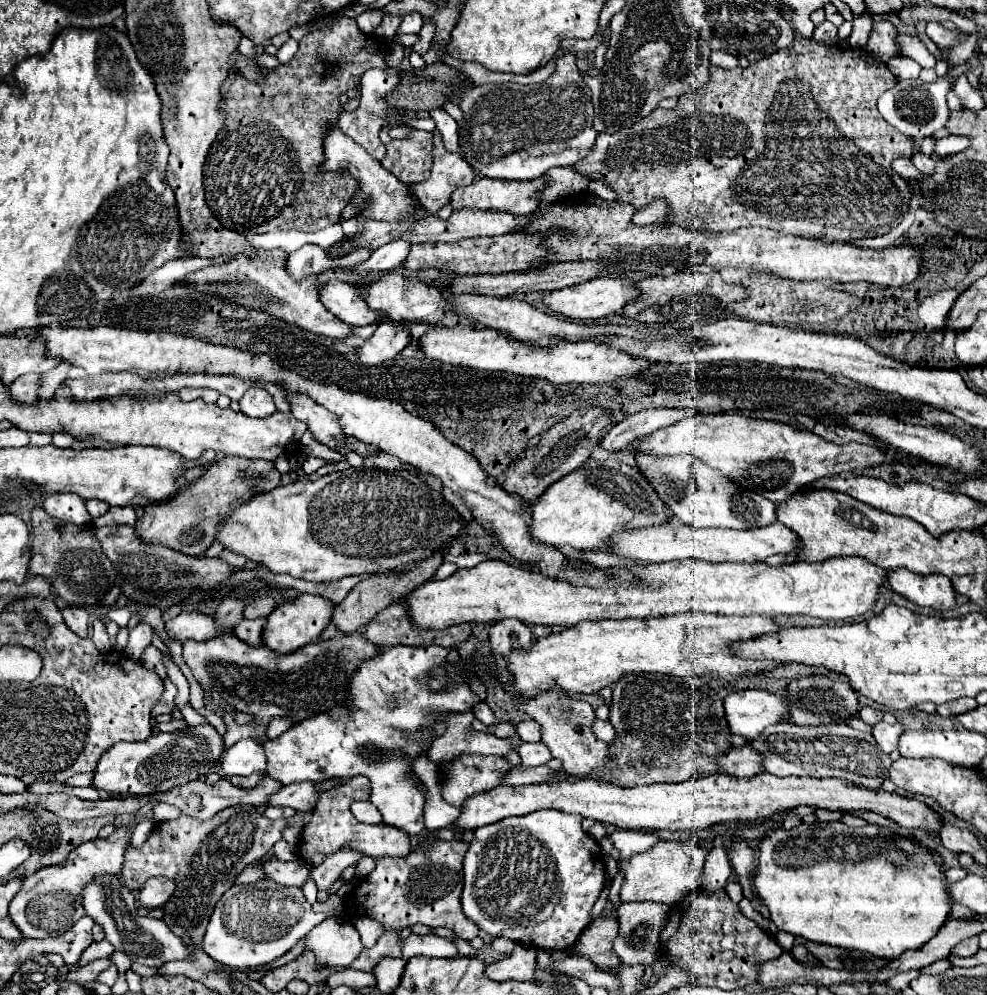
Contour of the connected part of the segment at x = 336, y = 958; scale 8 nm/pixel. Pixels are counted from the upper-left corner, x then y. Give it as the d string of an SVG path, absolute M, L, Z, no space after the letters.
M335 917L313 927L305 941L315 953L317 969L345 969L363 949L357 929L349 921Z

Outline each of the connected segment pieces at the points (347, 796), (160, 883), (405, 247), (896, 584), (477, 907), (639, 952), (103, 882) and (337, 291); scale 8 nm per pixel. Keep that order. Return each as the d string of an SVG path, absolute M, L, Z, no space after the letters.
M351 777L341 787L333 789L333 793L321 795L321 805L313 811L313 819L303 829L303 843L299 847L299 855L307 861L307 865L319 865L329 853L335 853L341 847L351 847L369 855L373 859L381 857L407 857L411 851L409 835L393 825L367 825L359 823L349 811L353 801L367 801L371 795L371 783L367 777Z
M153 877L149 879L141 893L139 893L139 901L143 907L155 909L155 907L163 907L175 893L175 881L167 879L167 877Z
M395 239L395 241L387 243L387 245L381 245L377 251L373 251L373 255L367 261L355 265L353 273L357 277L363 277L365 279L367 273L391 271L391 269L395 269L397 265L401 265L407 259L409 249L411 249L411 243L409 241Z
M893 569L885 575L887 585L921 607L951 609L955 607L955 591L949 577L943 575L917 575L909 569Z
M557 811L507 817L475 831L463 861L461 909L467 919L493 937L503 935L515 943L545 951L569 949L589 925L591 907L605 887L605 879L605 859L601 847L581 829L581 817Z
M621 903L617 909L617 921L619 921L619 933L613 941L613 951L619 955L619 959L625 965L643 965L645 975L649 977L653 973L653 963L659 953L659 933L667 925L667 905L661 903Z
M115 875L97 877L97 881L89 883L83 893L83 907L85 907L87 915L105 929L107 939L113 943L113 947L117 951L123 951L131 961L137 961L141 965L161 967L165 961L191 957L191 953L183 945L183 941L173 931L169 931L163 921L137 915L135 897L133 897L131 889L127 889Z
M337 279L327 281L323 285L323 289L319 291L319 299L333 315L337 315L341 321L353 327L369 325L373 321L387 321L387 317L383 317L381 313L373 313L365 305L365 299L361 297L359 287L353 287Z

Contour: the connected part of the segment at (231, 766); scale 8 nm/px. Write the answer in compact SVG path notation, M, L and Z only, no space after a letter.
M249 739L237 741L223 755L223 773L229 777L265 773L265 767L267 767L267 761L265 761L263 747Z

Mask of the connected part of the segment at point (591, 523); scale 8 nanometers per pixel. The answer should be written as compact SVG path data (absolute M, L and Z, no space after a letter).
M589 457L579 469L549 485L531 507L531 517L529 533L533 539L553 547L567 545L579 551L601 551L601 541L621 529L641 529L671 521L665 503L633 465L595 457Z

